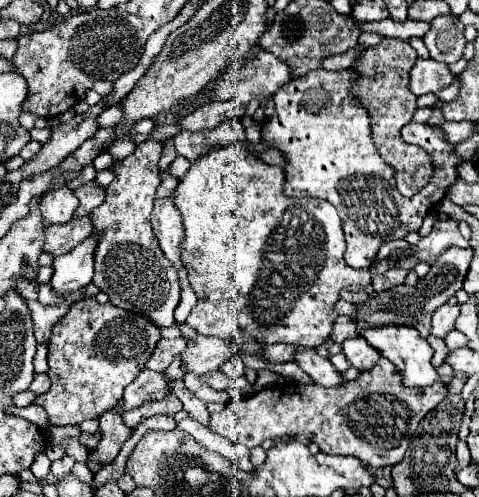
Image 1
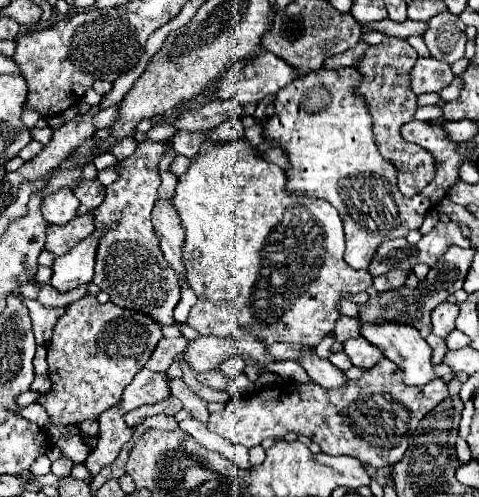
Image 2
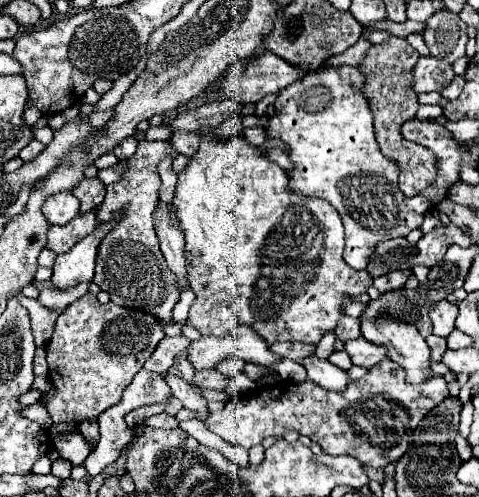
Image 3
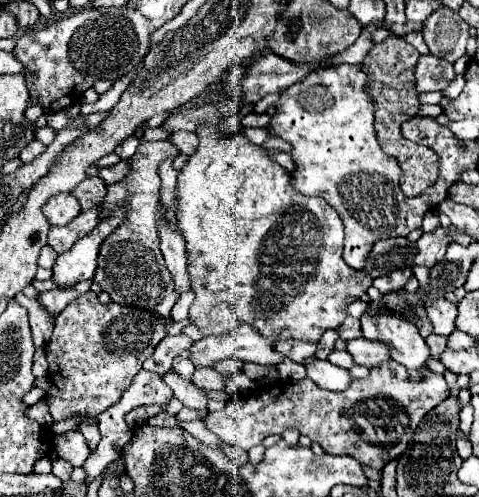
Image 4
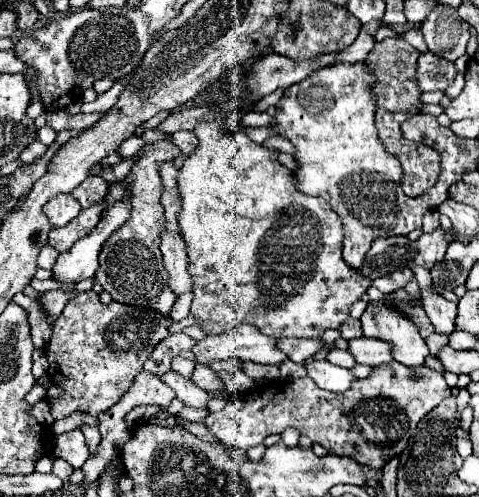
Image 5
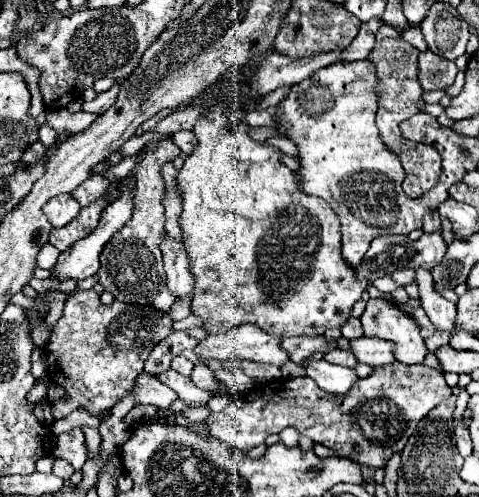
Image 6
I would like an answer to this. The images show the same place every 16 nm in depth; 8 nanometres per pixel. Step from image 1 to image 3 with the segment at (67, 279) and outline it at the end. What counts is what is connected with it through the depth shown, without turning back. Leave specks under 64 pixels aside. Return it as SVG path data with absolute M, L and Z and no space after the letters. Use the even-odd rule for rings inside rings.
M104 224L96 228L90 236L80 240L76 248L66 254L60 254L52 266L52 284L58 290L68 290L78 286L80 282L90 282L96 266L96 252L104 234L110 232L110 226Z

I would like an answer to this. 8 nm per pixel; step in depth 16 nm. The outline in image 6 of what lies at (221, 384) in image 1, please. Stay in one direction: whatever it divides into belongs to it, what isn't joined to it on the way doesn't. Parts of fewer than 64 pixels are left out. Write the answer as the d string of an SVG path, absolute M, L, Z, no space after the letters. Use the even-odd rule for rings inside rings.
M196 364L196 366L194 366L192 382L194 382L198 388L204 388L204 390L208 390L208 392L214 392L214 390L220 388L220 380L214 376L214 372L212 372L208 366L202 366L202 364Z

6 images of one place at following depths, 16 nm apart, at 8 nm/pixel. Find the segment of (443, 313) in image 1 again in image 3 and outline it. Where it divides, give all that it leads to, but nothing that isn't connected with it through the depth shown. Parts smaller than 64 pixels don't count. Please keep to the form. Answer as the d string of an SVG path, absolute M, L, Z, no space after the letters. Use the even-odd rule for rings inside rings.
M448 300L438 302L432 310L430 310L430 320L432 320L432 334L436 336L448 336L454 330L454 320L458 316L458 306L450 304Z

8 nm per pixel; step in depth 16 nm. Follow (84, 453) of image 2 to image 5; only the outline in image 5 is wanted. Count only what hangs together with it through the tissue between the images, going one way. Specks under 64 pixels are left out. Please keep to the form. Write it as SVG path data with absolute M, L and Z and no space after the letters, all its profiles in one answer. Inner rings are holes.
M80 428L57 436L53 453L55 457L66 460L75 469L81 468L90 454Z

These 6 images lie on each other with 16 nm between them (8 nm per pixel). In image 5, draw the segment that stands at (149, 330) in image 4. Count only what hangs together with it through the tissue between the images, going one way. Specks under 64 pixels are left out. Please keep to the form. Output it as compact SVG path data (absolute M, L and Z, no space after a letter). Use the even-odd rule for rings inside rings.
M88 290L80 296L76 296L72 302L66 304L64 312L58 316L54 322L54 332L50 338L50 344L46 344L46 358L48 358L48 376L52 384L56 384L62 394L58 398L48 398L50 404L50 414L54 420L68 418L72 412L82 412L90 416L98 416L106 412L110 406L114 406L122 394L132 386L134 376L142 370L144 360L152 354L152 348L168 336L168 326L172 320L166 316L138 308L138 306L126 306L118 302L102 304L98 300L98 294Z

